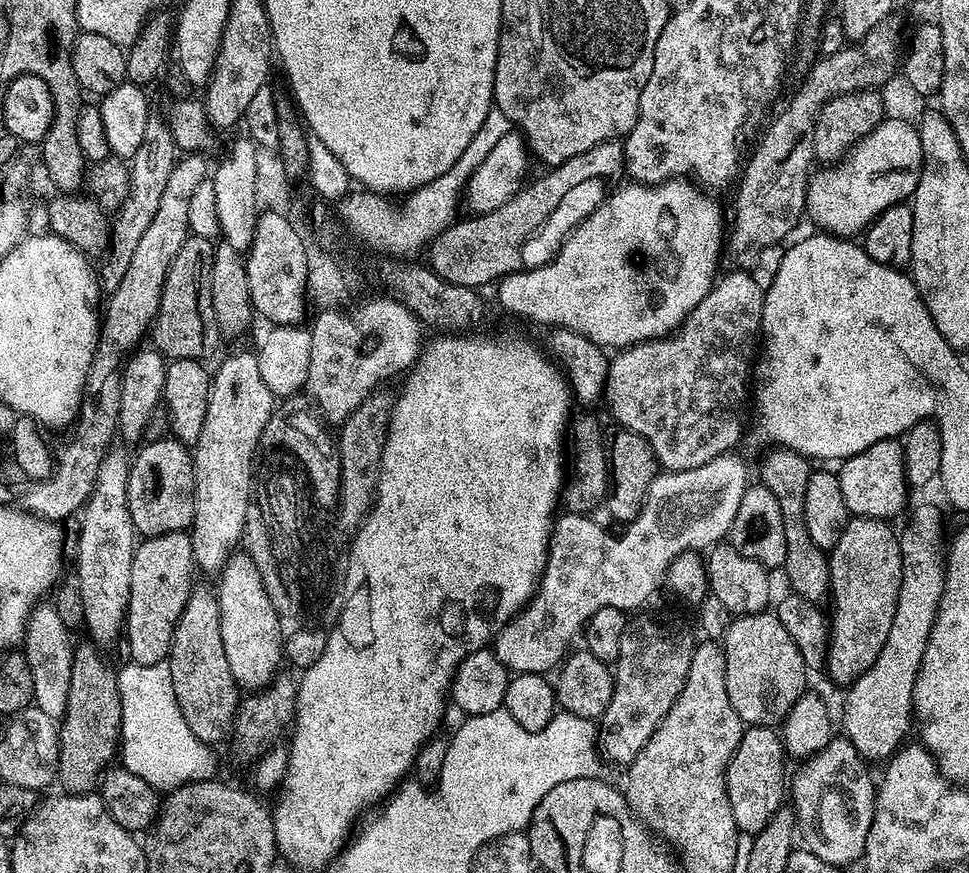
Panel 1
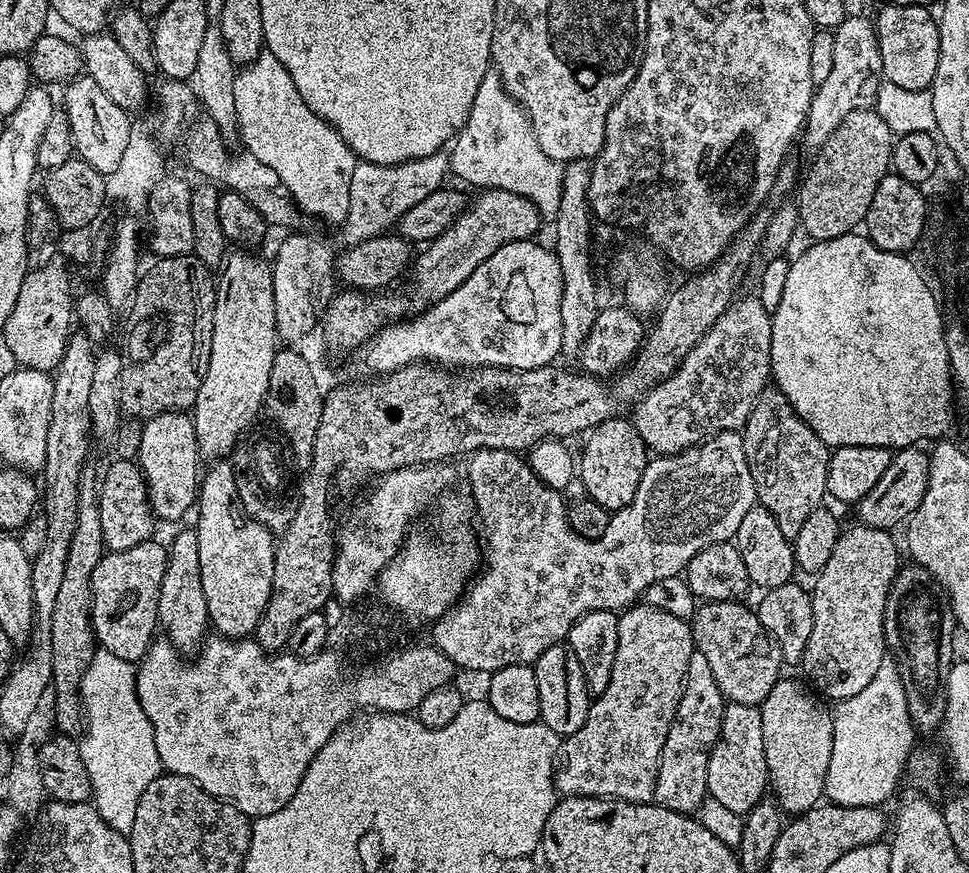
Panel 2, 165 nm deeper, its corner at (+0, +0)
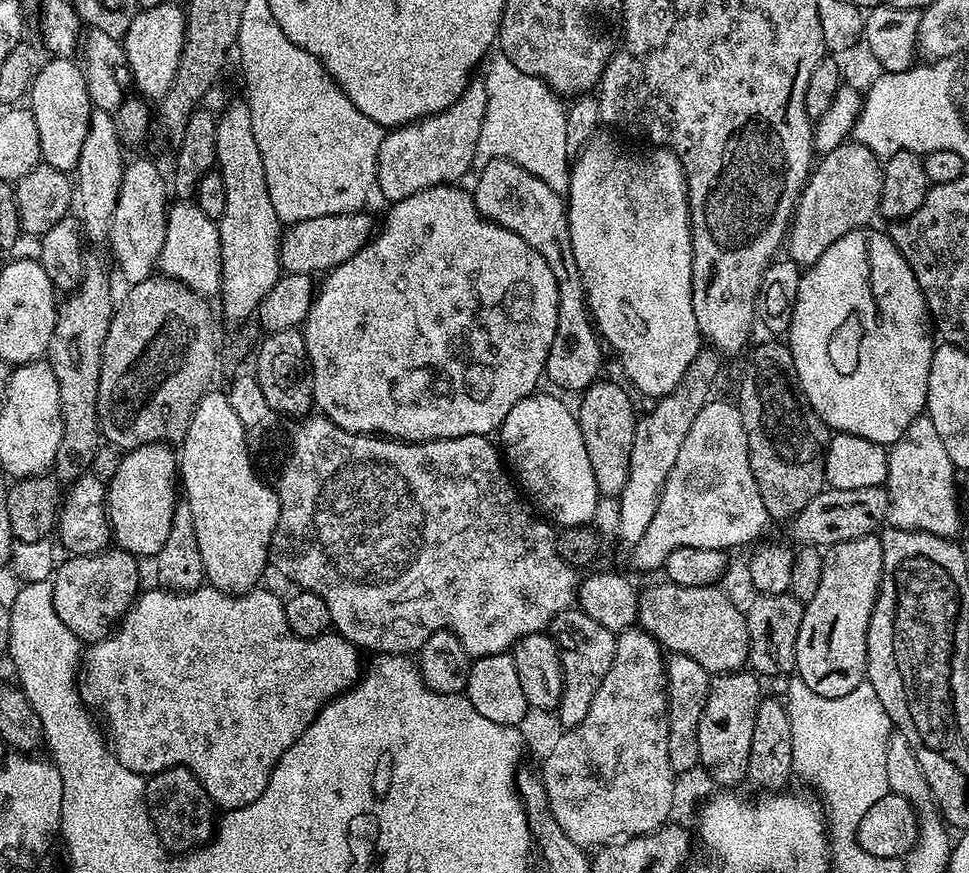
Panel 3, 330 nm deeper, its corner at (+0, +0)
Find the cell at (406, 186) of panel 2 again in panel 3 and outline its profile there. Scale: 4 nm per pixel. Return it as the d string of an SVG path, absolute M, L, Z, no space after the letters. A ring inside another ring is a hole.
M474 78L457 102L451 103L446 110L385 133L376 163L377 191L393 204L422 189L459 181L458 178L475 163L478 134L481 133L487 101L483 81Z

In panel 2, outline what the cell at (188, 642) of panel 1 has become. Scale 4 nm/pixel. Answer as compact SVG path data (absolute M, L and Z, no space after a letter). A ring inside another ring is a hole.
M195 527L184 528L172 544L167 545L168 561L166 562L166 574L162 574L162 590L158 594L158 624L166 631L166 638L182 654L192 654L203 645L210 632L210 621L208 619L208 607L206 606L206 594L202 591L202 566L198 562L198 534Z

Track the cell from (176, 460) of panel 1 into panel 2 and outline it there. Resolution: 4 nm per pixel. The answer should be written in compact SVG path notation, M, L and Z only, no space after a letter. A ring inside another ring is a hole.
M113 459L98 480L100 493L100 521L102 522L102 538L108 552L130 550L130 546L138 546L142 542L153 539L152 532L158 527L158 521L152 514L152 506L148 502L148 489L144 483L136 460Z

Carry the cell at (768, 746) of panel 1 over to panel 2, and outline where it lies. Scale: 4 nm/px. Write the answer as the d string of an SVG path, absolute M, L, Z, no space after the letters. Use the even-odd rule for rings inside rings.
M729 703L725 707L720 737L716 745L712 747L712 752L708 755L706 782L708 783L709 797L713 801L716 799L728 812L747 814L750 810L754 810L754 806L758 806L760 800L765 799L770 785L766 762L766 749L763 745L762 738L762 714L757 705Z

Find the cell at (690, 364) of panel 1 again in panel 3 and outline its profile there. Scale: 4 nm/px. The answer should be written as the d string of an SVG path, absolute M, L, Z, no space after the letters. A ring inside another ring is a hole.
M489 160L481 168L484 169L481 170L480 177L476 180L476 188L474 187L472 192L476 211L493 224L509 228L522 238L522 242L538 250L538 254L546 258L556 279L558 326L554 330L554 342L546 358L544 376L554 387L561 388L556 389L561 393L583 393L584 389L601 375L602 340L588 311L588 301L584 298L584 283L580 281L580 271L574 262L565 197L550 190L550 186L542 182L542 178L534 178L534 174L522 170L522 166L509 160Z

